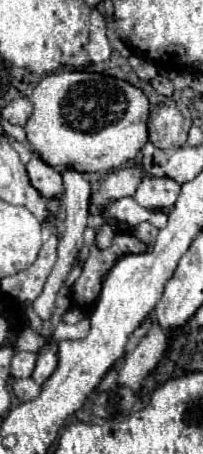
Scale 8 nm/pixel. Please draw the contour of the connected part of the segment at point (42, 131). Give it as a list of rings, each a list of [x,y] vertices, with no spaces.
[[[95,71],[51,73],[31,91],[29,103],[31,115],[23,129],[35,155],[49,167],[107,173],[135,159],[147,143],[147,99],[117,77]]]

